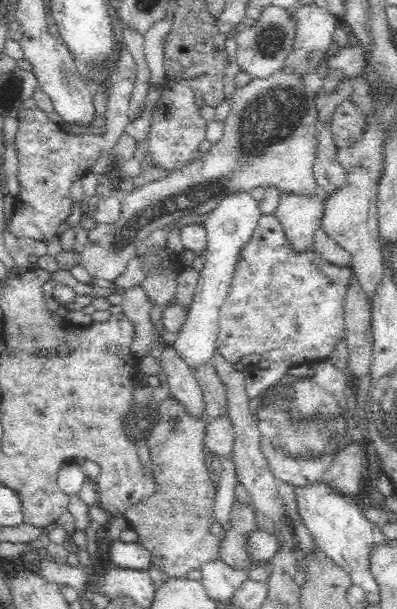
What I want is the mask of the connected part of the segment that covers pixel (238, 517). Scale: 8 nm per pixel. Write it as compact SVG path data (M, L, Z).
M233 500L228 510L228 526L223 538L218 538L220 560L231 568L240 569L248 561L248 537L256 531L257 508L249 501Z

